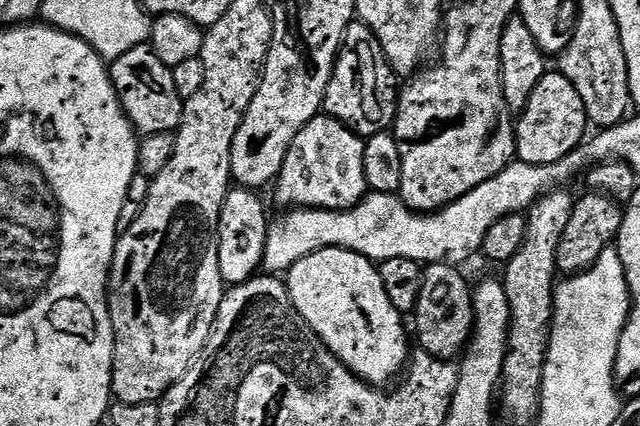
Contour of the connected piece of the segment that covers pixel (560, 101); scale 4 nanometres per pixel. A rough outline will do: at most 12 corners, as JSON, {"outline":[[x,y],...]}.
{"outline":[[561,70],[540,77],[517,116],[517,158],[560,161],[588,120]]}

